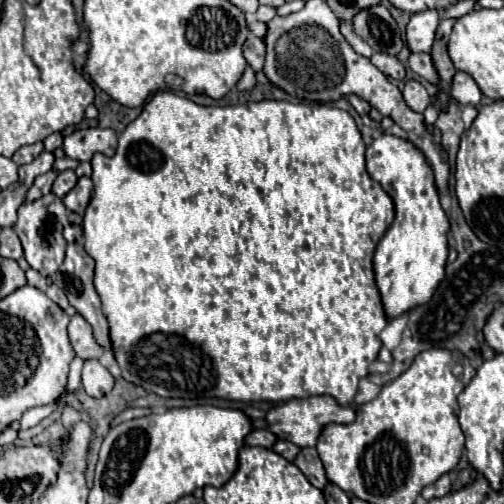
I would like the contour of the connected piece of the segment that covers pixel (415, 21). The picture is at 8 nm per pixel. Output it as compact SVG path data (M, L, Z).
M425 10L415 12L405 28L407 46L411 52L429 52L433 44L433 32L439 24L439 12L437 10Z

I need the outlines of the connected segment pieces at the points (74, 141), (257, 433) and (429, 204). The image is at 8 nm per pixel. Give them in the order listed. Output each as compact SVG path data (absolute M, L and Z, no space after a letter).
M87 128L75 130L73 134L65 136L63 150L73 160L91 160L93 154L101 152L105 156L113 156L117 148L117 132L111 128Z
M253 430L247 438L245 444L247 446L263 446L263 448L271 448L277 442L277 436L269 430Z
M383 134L373 140L365 158L369 176L381 184L395 204L395 220L379 240L373 256L381 302L385 306L387 320L393 320L415 306L427 304L437 284L445 278L449 218L439 204L433 170L429 168L423 152L411 142Z

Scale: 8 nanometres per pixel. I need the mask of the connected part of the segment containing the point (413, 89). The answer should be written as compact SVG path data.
M415 80L405 82L403 100L405 100L405 104L407 104L411 110L415 110L415 112L419 112L419 114L421 114L421 112L429 106L429 102L431 102L427 90L425 90L419 82L415 82Z

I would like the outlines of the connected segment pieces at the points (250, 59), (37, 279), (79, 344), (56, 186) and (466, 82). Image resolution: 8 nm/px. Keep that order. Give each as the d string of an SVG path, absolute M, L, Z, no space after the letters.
M249 34L243 44L243 56L253 70L261 70L263 62L265 62L265 42L261 38L255 38L253 34Z
M33 268L27 270L27 284L29 286L35 286L39 290L47 290L47 280L37 270L33 270Z
M75 314L71 318L71 322L69 322L69 340L71 340L73 348L75 348L75 354L81 360L101 358L101 354L103 354L103 348L93 338L91 324L81 314Z
M65 170L65 172L59 172L55 182L53 182L53 194L57 194L59 198L63 198L73 186L77 184L77 176L73 170Z
M457 72L451 84L451 96L459 102L459 104L471 104L471 106L479 106L483 102L483 92L479 90L479 86L475 84L475 80L465 74L465 72Z

